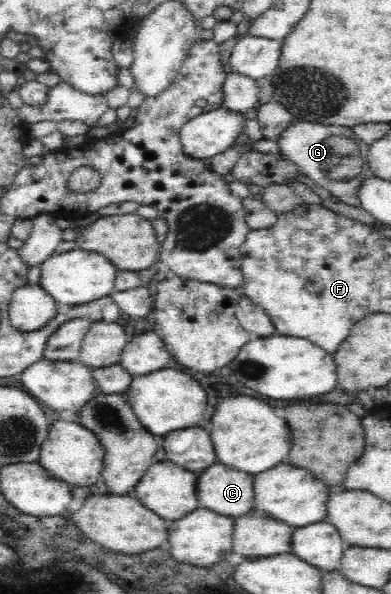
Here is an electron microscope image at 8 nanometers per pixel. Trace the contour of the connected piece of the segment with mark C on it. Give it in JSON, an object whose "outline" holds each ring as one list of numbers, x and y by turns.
{"outline":[[213,464,197,478,199,508,219,512,223,516,243,516,253,508,253,476]]}

